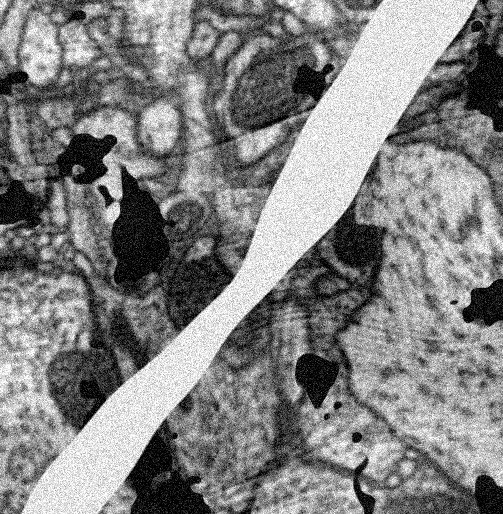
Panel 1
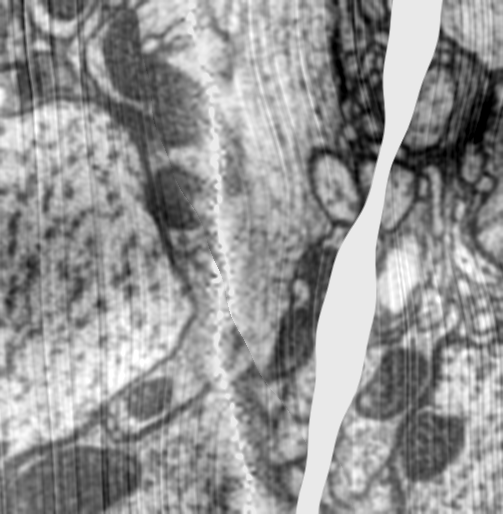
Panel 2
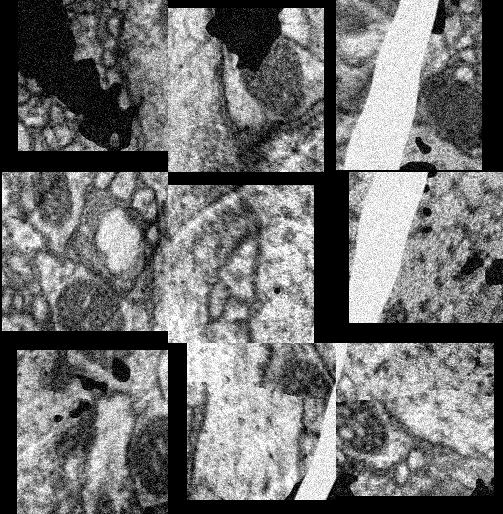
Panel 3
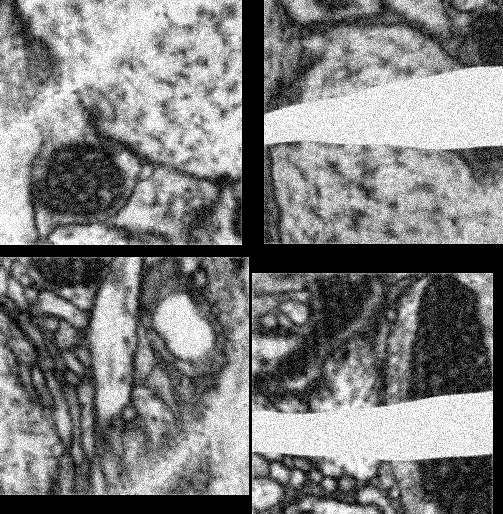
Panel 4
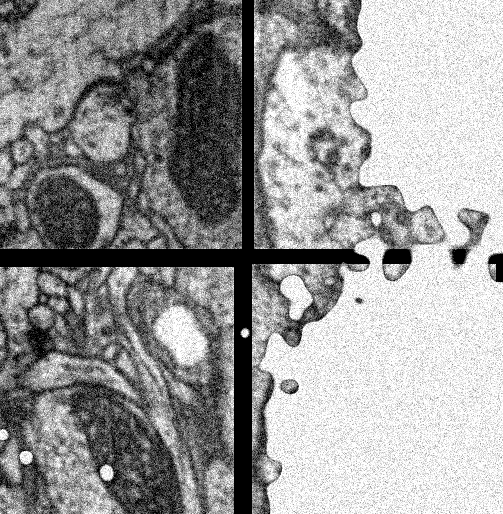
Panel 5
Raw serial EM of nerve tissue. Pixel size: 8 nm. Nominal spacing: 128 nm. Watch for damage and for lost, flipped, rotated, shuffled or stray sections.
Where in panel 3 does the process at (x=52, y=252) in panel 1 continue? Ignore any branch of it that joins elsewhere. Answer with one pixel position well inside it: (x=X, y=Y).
(x=18, y=265)

